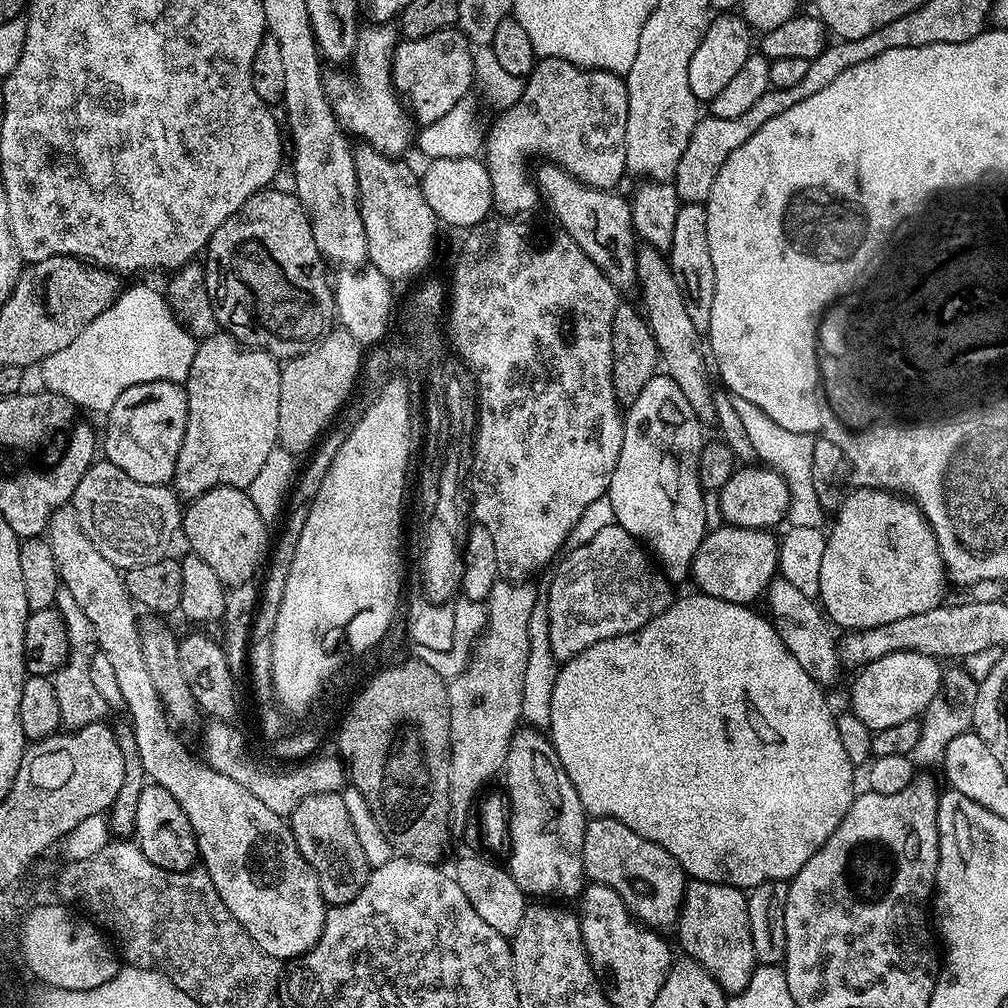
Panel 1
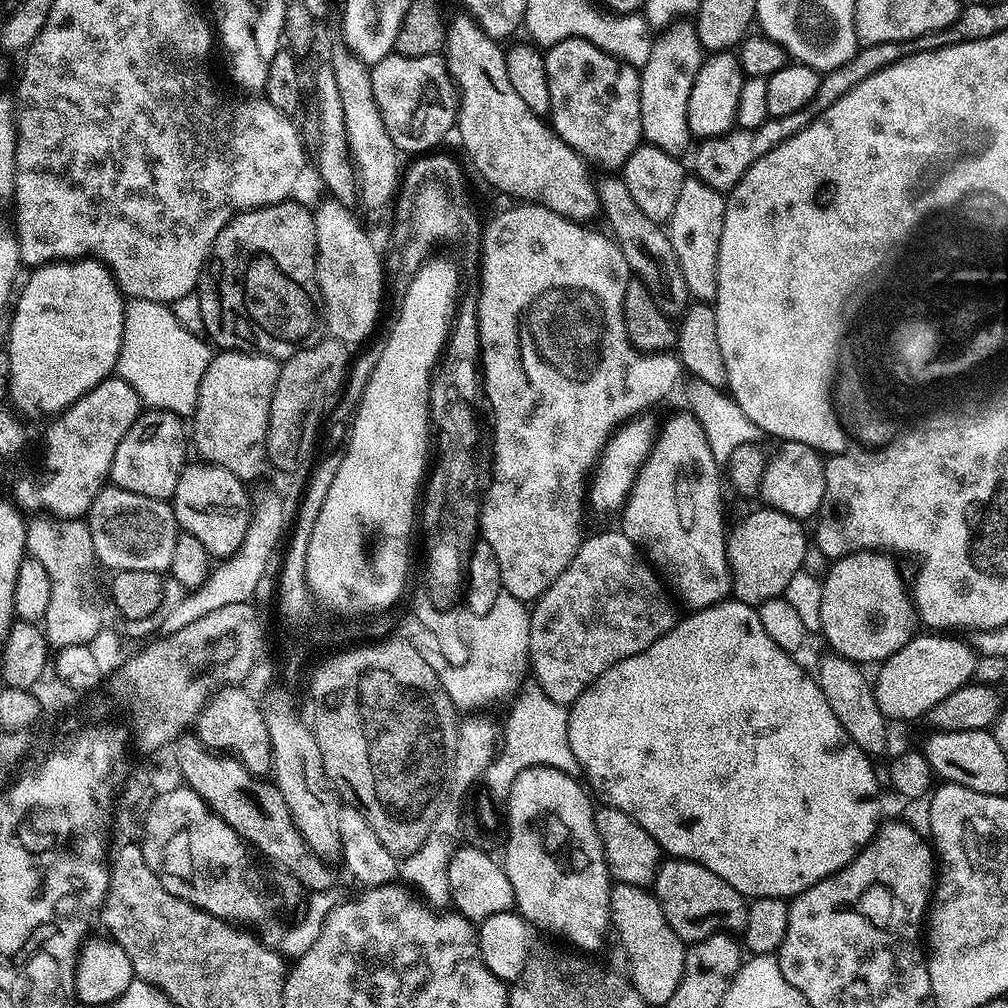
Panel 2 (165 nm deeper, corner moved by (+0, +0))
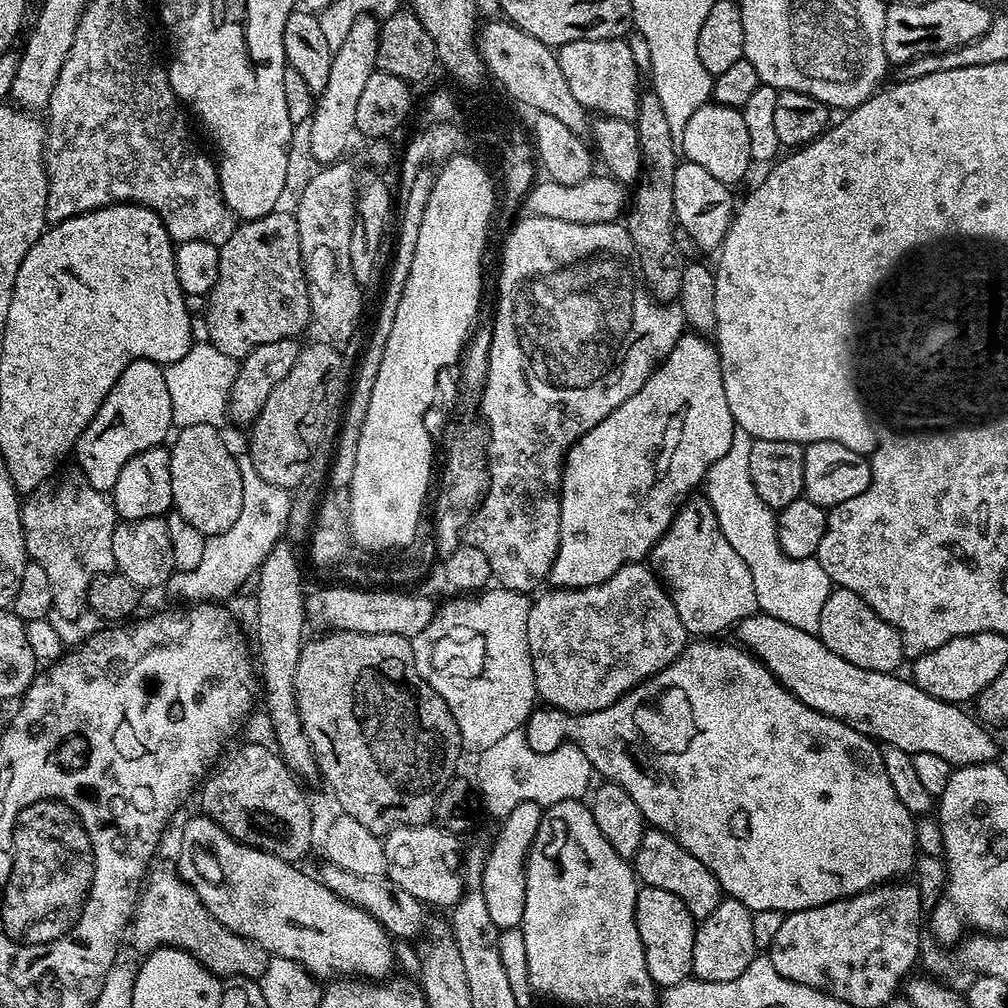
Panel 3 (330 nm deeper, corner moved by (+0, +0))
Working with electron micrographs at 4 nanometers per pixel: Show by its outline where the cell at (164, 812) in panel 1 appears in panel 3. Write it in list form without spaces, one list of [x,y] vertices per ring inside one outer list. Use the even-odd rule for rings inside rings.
[[[196,814],[193,820],[188,820],[184,824],[184,833],[180,836],[180,860],[178,859],[178,871],[181,880],[185,880],[194,890],[194,894],[198,894],[198,898],[206,906],[206,910],[210,910],[210,914],[214,914],[214,918],[218,918],[218,922],[222,922],[222,926],[226,926],[234,934],[244,936],[247,940],[258,942],[258,946],[262,946],[272,956],[281,956],[282,958],[292,959],[298,963],[320,982],[331,982],[337,978],[384,978],[389,975],[388,972],[392,968],[392,944],[387,932],[383,926],[371,916],[370,913],[356,908],[352,904],[347,904],[342,898],[338,898],[330,890],[326,890],[326,886],[320,883],[315,875],[307,876],[295,863],[278,858],[269,852],[263,852],[257,848],[249,848],[246,844],[241,844],[230,834],[226,834],[224,830],[219,828],[208,816]]]

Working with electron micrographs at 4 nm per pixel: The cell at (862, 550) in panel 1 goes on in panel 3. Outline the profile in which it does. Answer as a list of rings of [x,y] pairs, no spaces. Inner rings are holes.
[[[833,587],[826,598],[818,635],[838,658],[846,658],[846,662],[871,672],[895,673],[899,669],[896,667],[906,660],[904,641],[896,628],[887,624],[861,596],[845,588]]]

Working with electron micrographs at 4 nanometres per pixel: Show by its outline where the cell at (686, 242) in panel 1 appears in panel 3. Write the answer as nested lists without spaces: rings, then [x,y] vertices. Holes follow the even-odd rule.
[[[684,160],[677,163],[673,178],[673,210],[677,225],[684,227],[684,232],[700,248],[719,249],[724,243],[724,236],[732,224],[734,215],[733,189],[718,182],[714,174],[709,174],[703,166]]]

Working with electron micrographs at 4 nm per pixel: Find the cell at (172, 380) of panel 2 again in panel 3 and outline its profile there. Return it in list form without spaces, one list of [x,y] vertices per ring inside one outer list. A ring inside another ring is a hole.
[[[210,342],[203,343],[193,343],[192,349],[182,359],[164,368],[166,390],[170,390],[172,399],[172,423],[177,429],[199,424],[220,428],[228,416],[228,399],[236,377],[237,357],[222,354],[222,350]]]

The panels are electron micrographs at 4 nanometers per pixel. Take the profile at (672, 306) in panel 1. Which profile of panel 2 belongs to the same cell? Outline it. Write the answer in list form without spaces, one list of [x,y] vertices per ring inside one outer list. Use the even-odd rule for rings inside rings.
[[[604,175],[606,176],[601,180],[599,177],[595,181],[596,197],[600,203],[602,217],[604,216],[605,222],[608,223],[607,231],[622,250],[629,273],[644,281],[663,311],[669,314],[683,313],[690,303],[690,297],[686,278],[682,278],[682,266],[678,266],[678,254],[674,254],[674,246],[670,246],[667,231],[650,218],[646,218],[646,214],[642,214],[638,202],[634,202],[630,195],[623,175]]]

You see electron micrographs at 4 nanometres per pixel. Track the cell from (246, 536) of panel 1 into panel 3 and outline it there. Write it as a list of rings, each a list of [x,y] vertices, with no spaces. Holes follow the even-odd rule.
[[[209,424],[186,426],[170,444],[170,482],[175,511],[205,538],[230,530],[242,512],[242,477],[234,452],[224,445],[220,428]]]

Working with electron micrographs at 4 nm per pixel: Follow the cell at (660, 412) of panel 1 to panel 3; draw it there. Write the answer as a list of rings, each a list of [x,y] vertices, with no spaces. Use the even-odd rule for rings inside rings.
[[[693,495],[685,499],[677,508],[672,525],[652,548],[650,564],[665,589],[670,593],[674,602],[674,610],[678,610],[678,618],[682,618],[682,626],[693,637],[719,637],[721,635],[719,632],[726,631],[728,627],[729,631],[747,616],[757,615],[758,594],[754,594],[754,582],[750,578],[750,570],[746,570],[746,562],[738,558],[734,546],[726,542],[718,526],[718,518],[703,495]]]

